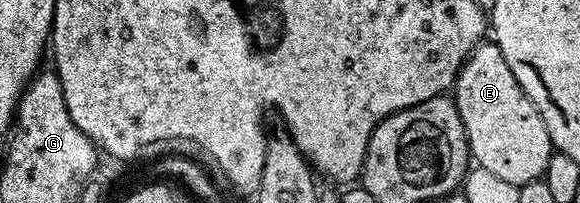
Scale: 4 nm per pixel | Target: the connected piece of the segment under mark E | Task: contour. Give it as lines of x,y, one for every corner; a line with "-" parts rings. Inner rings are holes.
482,42
468,55
468,61
456,75
454,99
468,135
468,151
479,167
490,170
490,174
498,174
498,178
517,186
543,177
554,151
546,122
522,86
518,86
514,70
506,66
506,58
502,58
502,50
494,42

